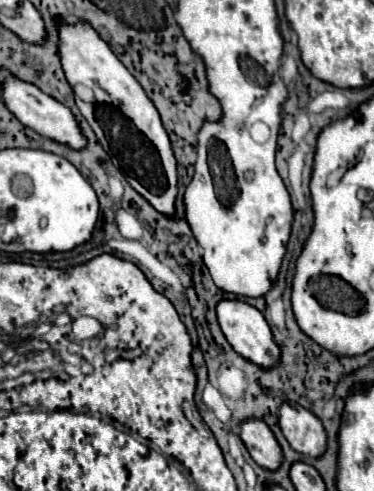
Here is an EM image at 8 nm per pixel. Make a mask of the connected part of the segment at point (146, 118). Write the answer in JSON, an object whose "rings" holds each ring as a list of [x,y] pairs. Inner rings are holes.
{"rings":[[[56,18],[58,24],[58,54],[64,76],[70,86],[84,84],[94,92],[96,102],[84,102],[76,96],[76,106],[92,126],[100,146],[108,152],[112,164],[120,168],[128,184],[142,194],[158,212],[174,214],[174,200],[178,194],[176,158],[170,148],[168,134],[160,122],[156,106],[150,102],[138,80],[126,70],[110,46],[98,36],[90,22],[78,20],[74,24]]]}

